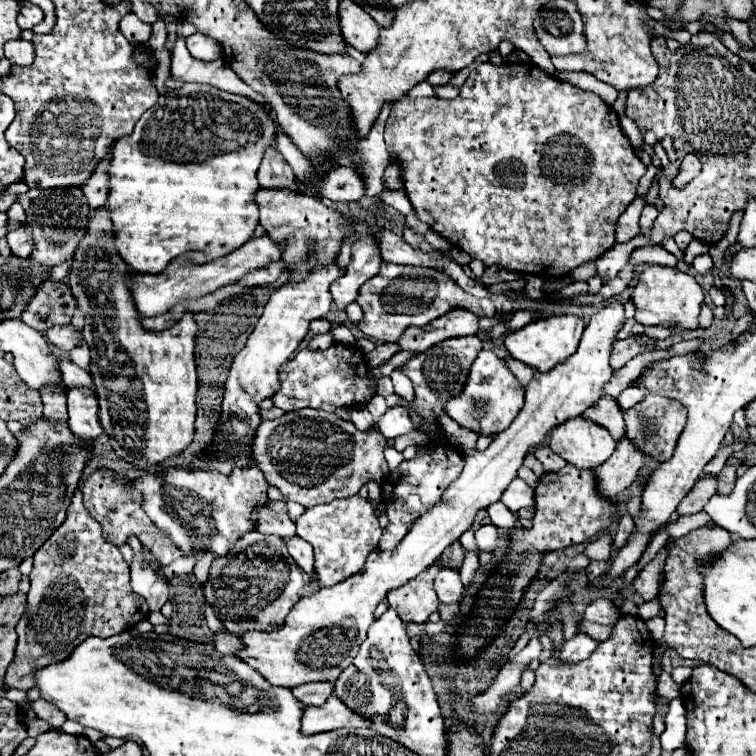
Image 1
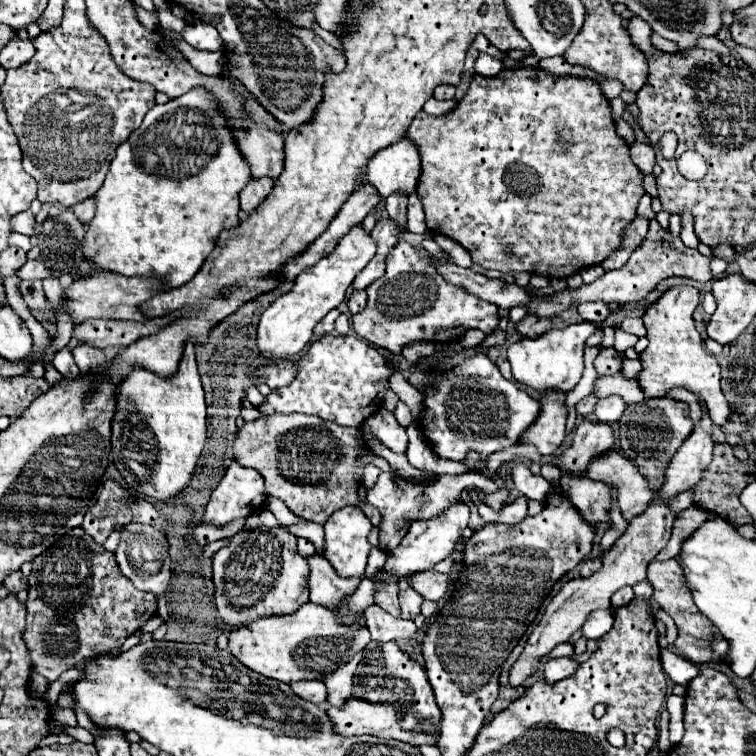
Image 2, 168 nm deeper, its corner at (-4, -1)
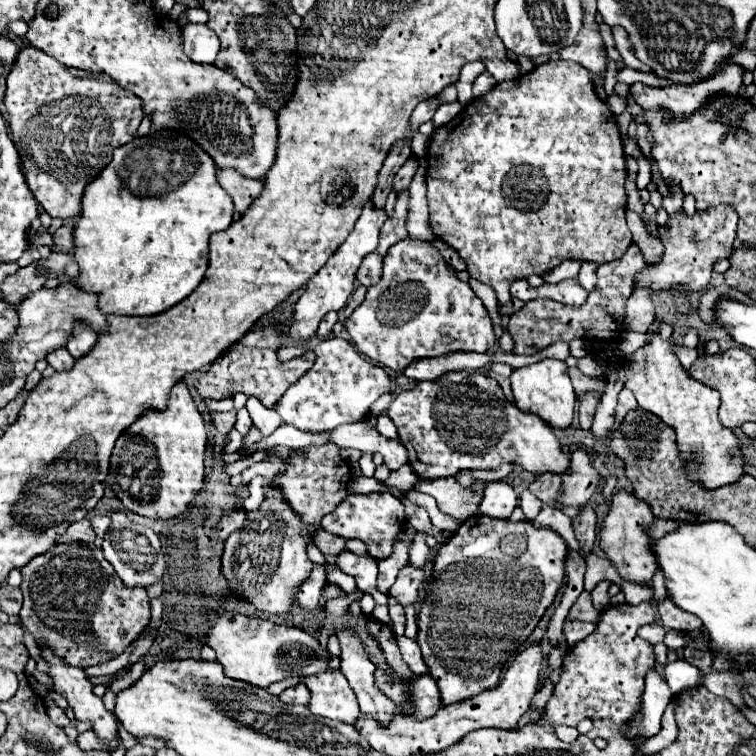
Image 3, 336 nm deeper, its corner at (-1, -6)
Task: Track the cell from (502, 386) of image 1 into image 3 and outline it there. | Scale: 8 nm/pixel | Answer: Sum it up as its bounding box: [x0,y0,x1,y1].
[387,371,569,477]

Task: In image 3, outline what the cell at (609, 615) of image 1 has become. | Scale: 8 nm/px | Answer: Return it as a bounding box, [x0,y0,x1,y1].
[565,621,595,647]

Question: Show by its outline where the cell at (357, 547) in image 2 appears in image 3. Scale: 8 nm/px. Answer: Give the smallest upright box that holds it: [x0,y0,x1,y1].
[337,549,377,593]

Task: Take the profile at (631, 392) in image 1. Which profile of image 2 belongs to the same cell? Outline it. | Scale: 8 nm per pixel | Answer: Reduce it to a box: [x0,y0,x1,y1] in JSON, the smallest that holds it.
[594,396,626,424]

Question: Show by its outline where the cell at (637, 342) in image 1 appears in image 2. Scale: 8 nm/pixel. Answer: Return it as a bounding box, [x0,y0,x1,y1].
[594,348,622,376]

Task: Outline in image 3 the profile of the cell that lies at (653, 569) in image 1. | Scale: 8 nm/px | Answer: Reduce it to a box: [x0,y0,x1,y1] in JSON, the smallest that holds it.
[649,519,681,541]

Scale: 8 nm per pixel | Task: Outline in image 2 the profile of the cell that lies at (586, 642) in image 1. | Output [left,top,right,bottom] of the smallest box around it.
[544,658,578,684]

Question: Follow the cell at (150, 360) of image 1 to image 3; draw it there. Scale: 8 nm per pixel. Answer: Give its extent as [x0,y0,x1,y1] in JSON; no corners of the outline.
[107,379,207,519]

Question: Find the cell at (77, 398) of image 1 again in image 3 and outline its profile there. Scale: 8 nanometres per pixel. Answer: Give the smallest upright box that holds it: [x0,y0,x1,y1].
[67,325,97,359]

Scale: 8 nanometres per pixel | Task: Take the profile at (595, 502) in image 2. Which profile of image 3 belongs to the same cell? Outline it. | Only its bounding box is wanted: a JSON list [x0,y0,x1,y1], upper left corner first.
[573,505,597,554]

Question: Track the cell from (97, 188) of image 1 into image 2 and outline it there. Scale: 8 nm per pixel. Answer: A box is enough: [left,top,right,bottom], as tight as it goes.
[72,198,96,224]

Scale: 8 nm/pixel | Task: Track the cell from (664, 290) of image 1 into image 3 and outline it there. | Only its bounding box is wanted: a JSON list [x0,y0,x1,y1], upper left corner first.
[627,323,743,489]

